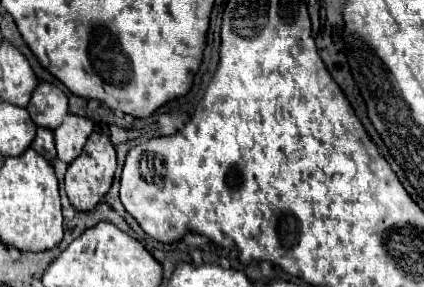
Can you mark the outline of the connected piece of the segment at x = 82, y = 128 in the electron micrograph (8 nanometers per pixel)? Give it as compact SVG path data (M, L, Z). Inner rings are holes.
M68 114L62 122L62 126L54 132L58 158L62 162L70 164L82 152L82 146L86 144L88 136L92 134L92 128L94 128L92 120Z

